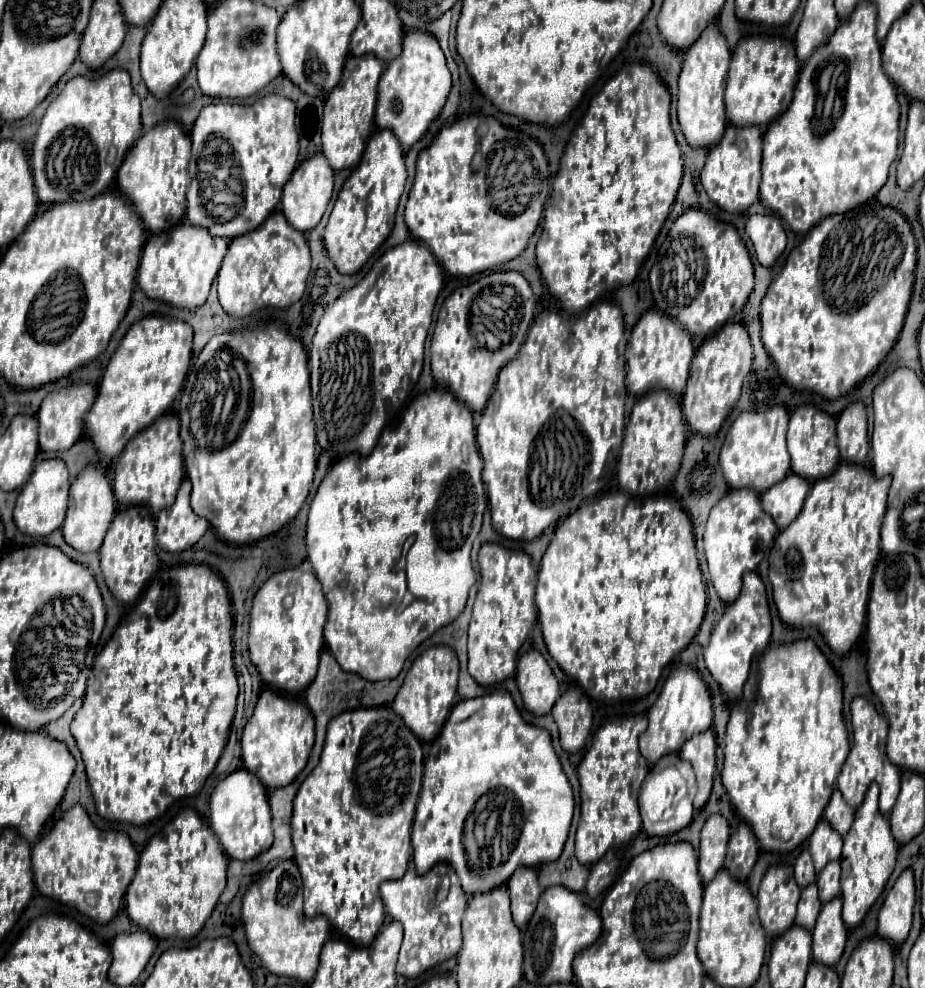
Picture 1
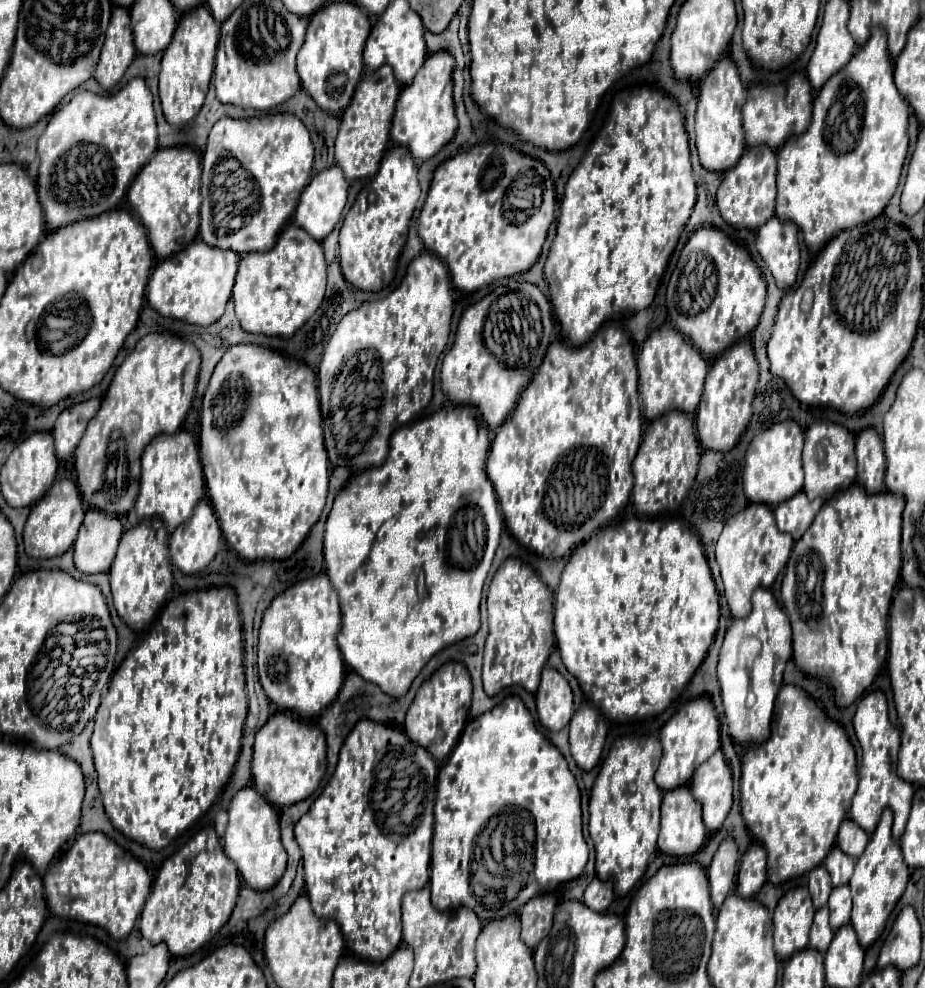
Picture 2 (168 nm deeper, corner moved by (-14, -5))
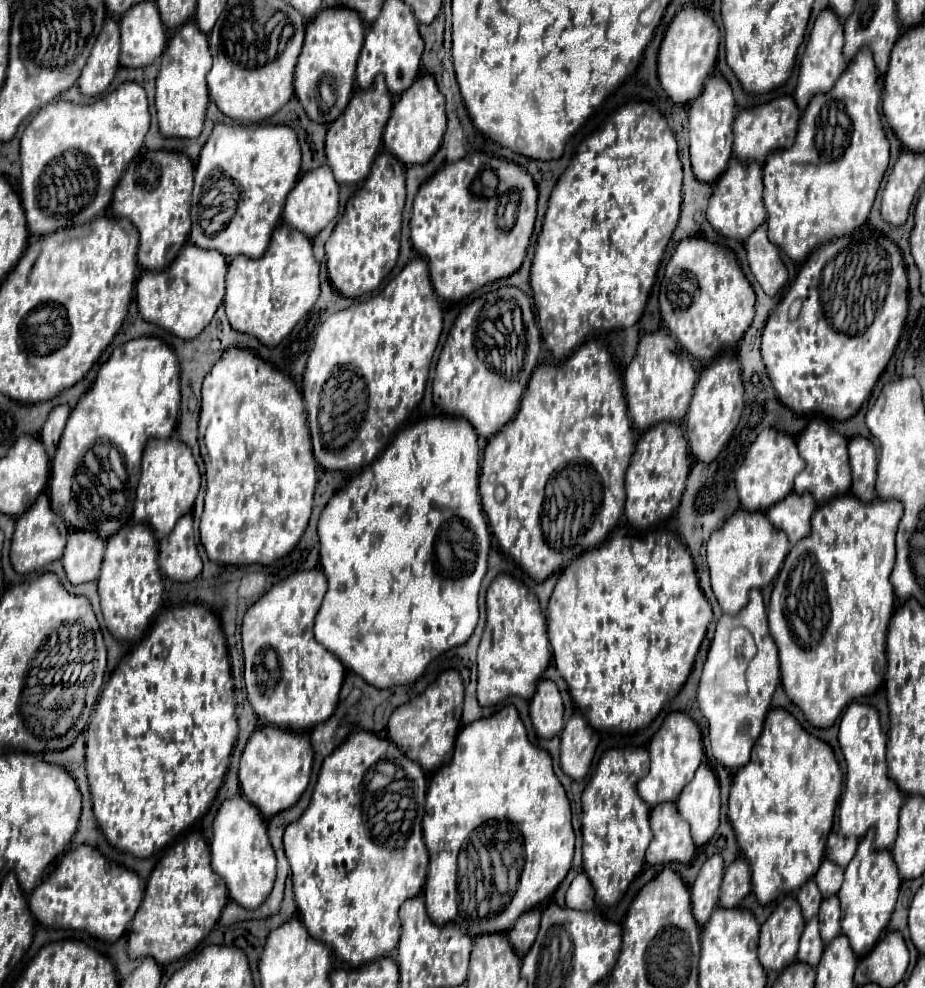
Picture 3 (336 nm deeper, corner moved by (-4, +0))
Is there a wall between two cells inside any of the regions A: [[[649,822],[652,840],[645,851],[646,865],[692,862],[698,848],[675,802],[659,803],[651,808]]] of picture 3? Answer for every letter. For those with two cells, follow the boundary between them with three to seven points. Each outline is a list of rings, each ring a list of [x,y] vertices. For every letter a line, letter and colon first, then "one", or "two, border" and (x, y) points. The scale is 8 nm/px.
A: one

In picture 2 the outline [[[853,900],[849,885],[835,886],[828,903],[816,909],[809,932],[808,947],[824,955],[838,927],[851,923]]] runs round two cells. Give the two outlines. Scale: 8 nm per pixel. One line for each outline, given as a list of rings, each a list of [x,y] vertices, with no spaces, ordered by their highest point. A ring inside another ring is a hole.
[[[849,885],[835,886],[831,890],[827,907],[829,907],[829,924],[832,930],[838,930],[851,923],[853,900]]]
[[[825,905],[817,908],[810,927],[808,947],[815,948],[824,955],[834,932],[829,924],[829,907]]]

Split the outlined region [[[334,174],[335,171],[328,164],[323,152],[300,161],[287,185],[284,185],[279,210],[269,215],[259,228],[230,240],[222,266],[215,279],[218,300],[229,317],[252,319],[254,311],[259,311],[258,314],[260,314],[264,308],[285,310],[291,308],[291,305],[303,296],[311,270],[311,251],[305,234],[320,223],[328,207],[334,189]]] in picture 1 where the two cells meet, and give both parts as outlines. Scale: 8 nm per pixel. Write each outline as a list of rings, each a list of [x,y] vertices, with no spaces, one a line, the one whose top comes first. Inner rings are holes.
[[[323,152],[316,153],[313,157],[299,162],[287,185],[284,185],[279,207],[279,210],[285,215],[288,223],[294,229],[308,234],[310,230],[320,223],[320,219],[322,219],[332,197],[335,181],[334,174],[335,171],[328,164],[327,157],[323,155]]]
[[[276,210],[259,228],[230,240],[222,266],[215,279],[217,297],[224,312],[234,319],[252,319],[254,311],[259,311],[258,314],[260,314],[264,308],[285,310],[291,308],[291,305],[303,296],[310,270],[311,251],[305,234],[294,229],[285,215],[280,210]]]

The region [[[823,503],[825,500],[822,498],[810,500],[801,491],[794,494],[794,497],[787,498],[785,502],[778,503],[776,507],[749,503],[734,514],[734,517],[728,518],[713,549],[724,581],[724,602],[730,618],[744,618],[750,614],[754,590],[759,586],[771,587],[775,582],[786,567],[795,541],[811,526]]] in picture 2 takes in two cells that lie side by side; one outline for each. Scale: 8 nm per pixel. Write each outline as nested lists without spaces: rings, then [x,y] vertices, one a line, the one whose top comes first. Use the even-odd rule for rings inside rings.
[[[803,491],[797,492],[792,498],[787,498],[785,502],[778,503],[773,507],[778,530],[787,532],[791,538],[798,541],[811,526],[823,503],[825,500],[822,498],[810,500]]]
[[[749,503],[728,518],[713,549],[724,581],[724,602],[730,618],[744,618],[750,614],[754,590],[759,586],[771,587],[785,569],[794,543],[790,534],[778,530],[773,507],[767,504]]]

